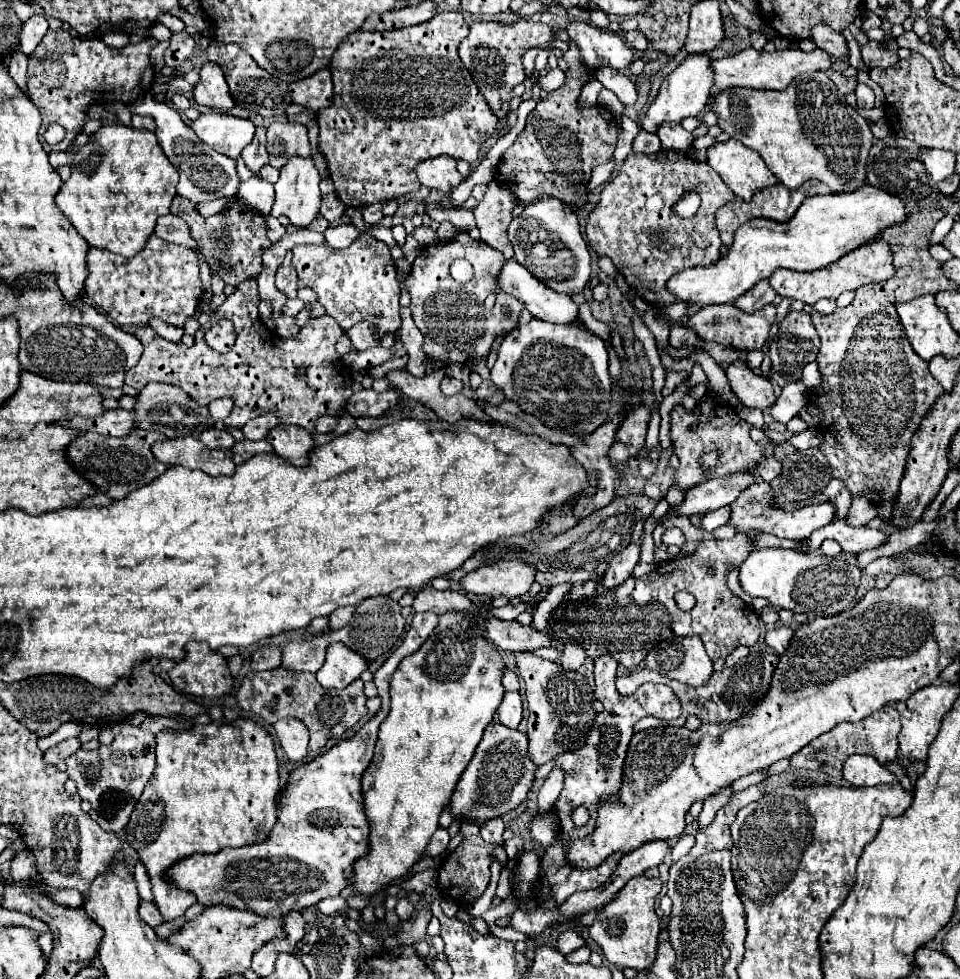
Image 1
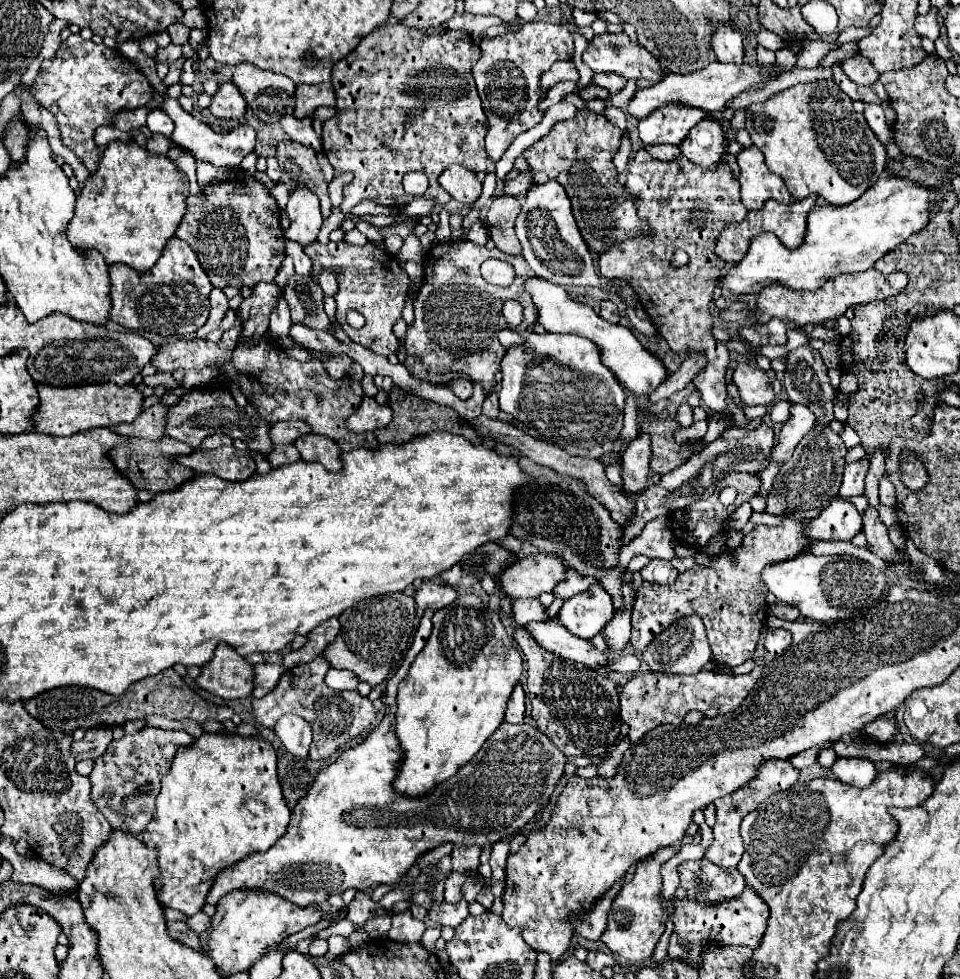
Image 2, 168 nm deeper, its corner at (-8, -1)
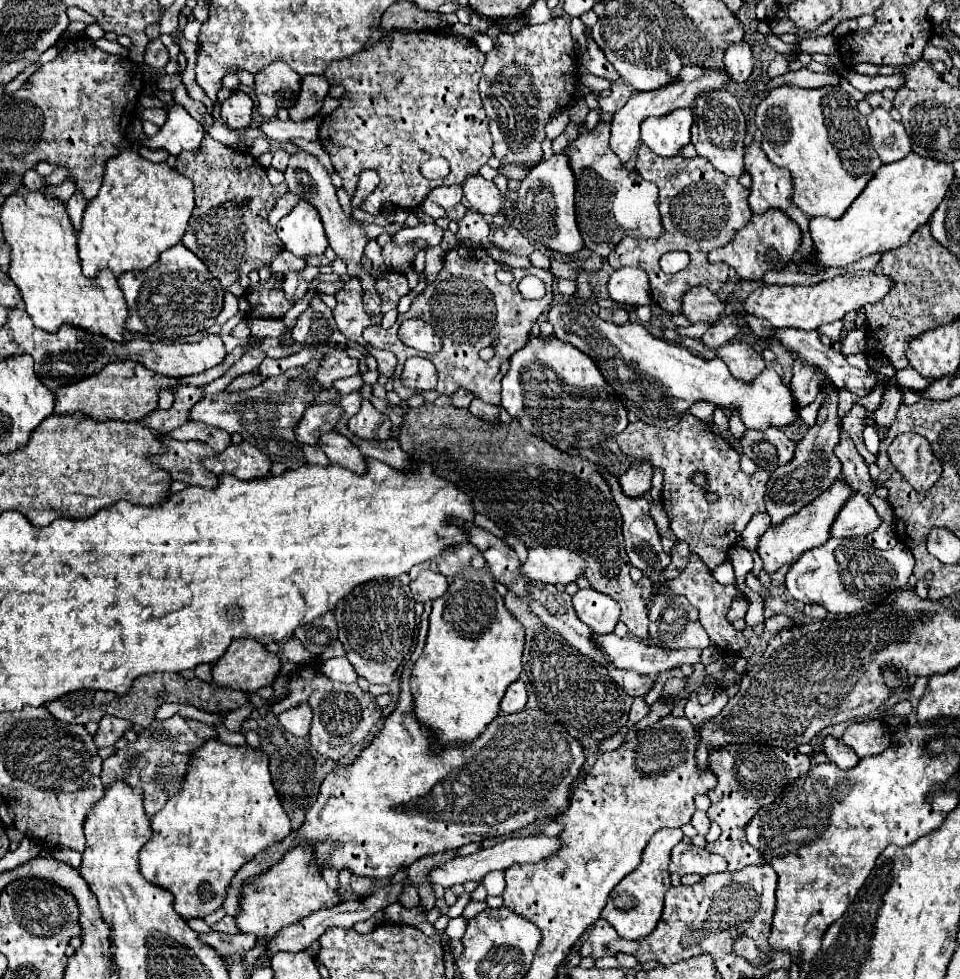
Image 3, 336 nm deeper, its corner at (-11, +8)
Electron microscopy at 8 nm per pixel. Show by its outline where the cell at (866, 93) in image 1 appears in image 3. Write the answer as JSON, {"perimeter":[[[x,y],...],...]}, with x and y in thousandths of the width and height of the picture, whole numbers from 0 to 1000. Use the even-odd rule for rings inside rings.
{"perimeter":[[[910,110],[904,118],[904,131],[908,137],[910,153],[917,157],[921,168],[933,165],[948,157],[948,141],[940,129],[927,121],[921,110]]]}

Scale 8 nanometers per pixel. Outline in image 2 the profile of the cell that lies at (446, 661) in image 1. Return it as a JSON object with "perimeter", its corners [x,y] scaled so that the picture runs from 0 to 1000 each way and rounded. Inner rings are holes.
{"perimeter":[[[478,608],[476,614],[472,614],[472,618],[459,622],[459,624],[453,624],[451,628],[451,645],[449,645],[449,651],[445,655],[445,659],[441,661],[441,665],[434,669],[434,673],[430,675],[424,692],[416,698],[416,708],[414,708],[414,755],[418,757],[418,763],[420,763],[420,779],[418,779],[418,788],[411,796],[411,806],[416,810],[422,810],[426,814],[439,814],[443,812],[445,808],[449,808],[451,804],[455,804],[457,800],[461,800],[464,796],[472,794],[476,790],[478,783],[482,783],[499,765],[501,761],[511,753],[514,747],[518,747],[518,743],[524,739],[524,728],[526,728],[526,718],[534,706],[534,702],[541,698],[541,692],[543,692],[543,685],[545,685],[545,671],[543,671],[543,665],[539,663],[539,659],[534,657],[534,653],[530,651],[528,642],[524,640],[522,632],[520,632],[520,626],[518,624],[511,624],[509,618],[503,616],[503,612],[499,612],[497,608]]]}

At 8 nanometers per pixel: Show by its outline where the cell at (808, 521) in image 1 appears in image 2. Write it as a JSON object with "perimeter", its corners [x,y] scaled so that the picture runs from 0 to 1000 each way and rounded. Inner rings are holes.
{"perimeter":[[[866,512],[861,520],[847,528],[839,546],[851,553],[886,553],[899,540],[895,522],[884,512]]]}

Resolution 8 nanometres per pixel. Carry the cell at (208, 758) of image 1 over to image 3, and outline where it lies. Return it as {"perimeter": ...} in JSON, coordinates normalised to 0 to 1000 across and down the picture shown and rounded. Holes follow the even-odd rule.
{"perimeter":[[[221,754],[200,768],[190,805],[175,815],[173,823],[163,834],[158,834],[156,844],[160,852],[158,860],[154,860],[146,870],[146,889],[150,897],[181,913],[181,930],[192,936],[192,940],[213,938],[229,927],[235,905],[248,887],[304,850],[302,836],[283,803],[279,778],[281,776],[273,766],[265,766],[258,760],[238,762]]]}

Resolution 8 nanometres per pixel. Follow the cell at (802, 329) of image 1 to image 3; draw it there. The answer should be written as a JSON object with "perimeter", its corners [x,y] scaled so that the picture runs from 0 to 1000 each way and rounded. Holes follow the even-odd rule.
{"perimeter":[[[860,386],[860,388],[856,390],[856,394],[854,394],[854,402],[858,402],[858,413],[856,413],[854,419],[852,419],[848,437],[844,437],[844,439],[840,441],[840,445],[829,454],[827,468],[825,468],[821,474],[808,478],[808,480],[804,482],[804,486],[802,486],[802,490],[800,490],[800,498],[798,498],[798,505],[796,505],[796,515],[798,515],[798,523],[800,523],[802,529],[804,529],[804,535],[813,535],[817,529],[821,529],[823,525],[831,523],[835,517],[844,515],[846,511],[850,511],[850,509],[852,509],[858,501],[863,501],[863,498],[875,488],[875,484],[877,484],[877,474],[875,474],[873,466],[869,464],[869,458],[875,454],[875,427],[873,427],[873,423],[871,423],[871,419],[873,419],[873,396]]]}

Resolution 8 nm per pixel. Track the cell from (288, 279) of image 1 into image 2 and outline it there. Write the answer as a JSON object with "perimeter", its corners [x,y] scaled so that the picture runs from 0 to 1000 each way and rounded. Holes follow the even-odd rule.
{"perimeter":[[[305,281],[295,295],[295,305],[303,314],[305,332],[314,330],[324,336],[341,338],[345,326],[336,316],[336,303],[339,301],[326,283]]]}

